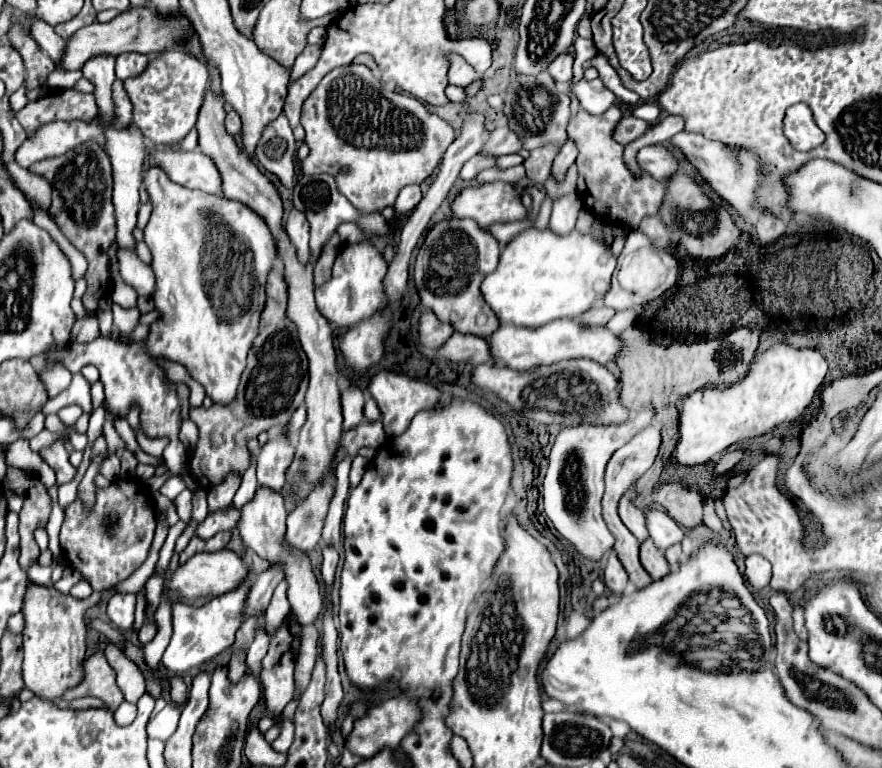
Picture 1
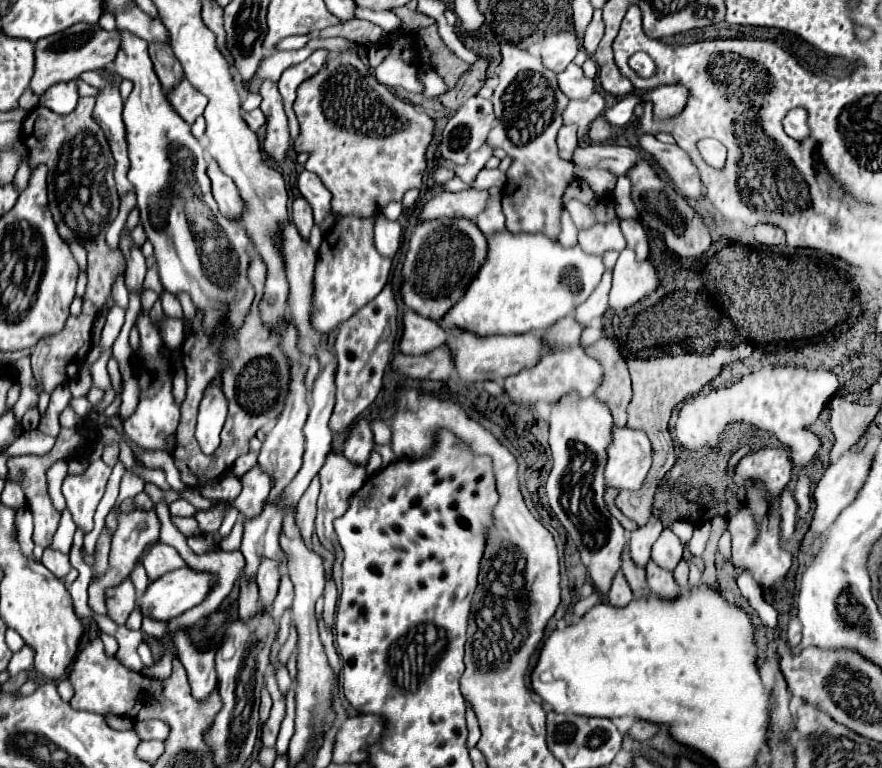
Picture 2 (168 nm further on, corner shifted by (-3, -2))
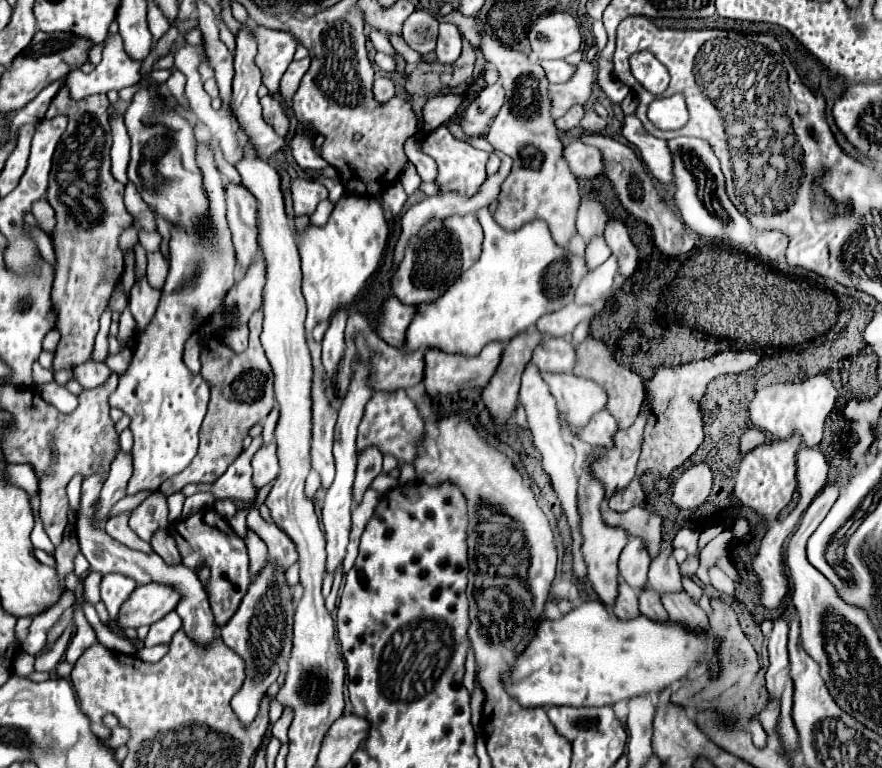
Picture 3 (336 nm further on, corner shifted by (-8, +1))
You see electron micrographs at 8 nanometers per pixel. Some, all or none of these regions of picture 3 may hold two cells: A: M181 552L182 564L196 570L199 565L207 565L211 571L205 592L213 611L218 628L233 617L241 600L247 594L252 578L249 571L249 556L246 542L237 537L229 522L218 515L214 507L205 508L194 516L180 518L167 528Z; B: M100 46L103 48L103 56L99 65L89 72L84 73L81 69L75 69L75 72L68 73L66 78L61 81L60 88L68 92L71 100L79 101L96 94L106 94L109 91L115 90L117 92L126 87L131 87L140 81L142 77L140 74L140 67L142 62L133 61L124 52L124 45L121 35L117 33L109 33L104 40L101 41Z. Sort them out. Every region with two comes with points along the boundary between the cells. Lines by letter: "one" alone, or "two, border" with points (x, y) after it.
A: one
B: one

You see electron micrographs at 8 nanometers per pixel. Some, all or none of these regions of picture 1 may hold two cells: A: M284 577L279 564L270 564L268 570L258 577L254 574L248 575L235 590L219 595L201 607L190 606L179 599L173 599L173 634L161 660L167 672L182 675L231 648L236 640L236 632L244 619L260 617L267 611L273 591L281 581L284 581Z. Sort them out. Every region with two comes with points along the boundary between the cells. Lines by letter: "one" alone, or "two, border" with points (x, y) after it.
A: two, border (255, 577), (251, 581), (244, 601), (242, 611), (244, 618)

